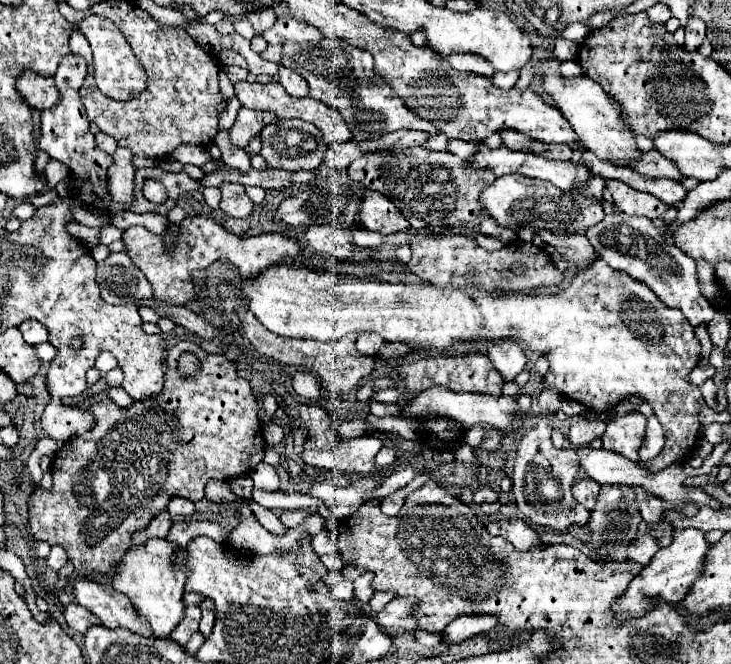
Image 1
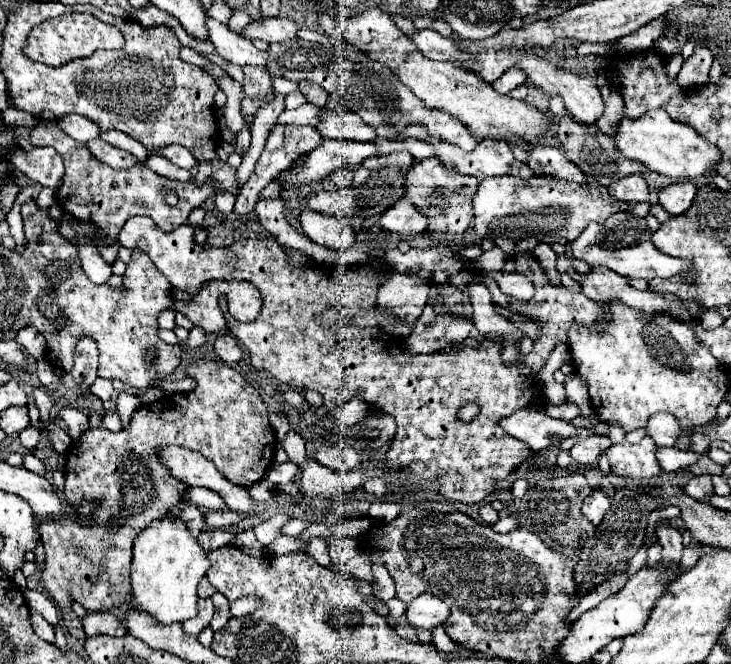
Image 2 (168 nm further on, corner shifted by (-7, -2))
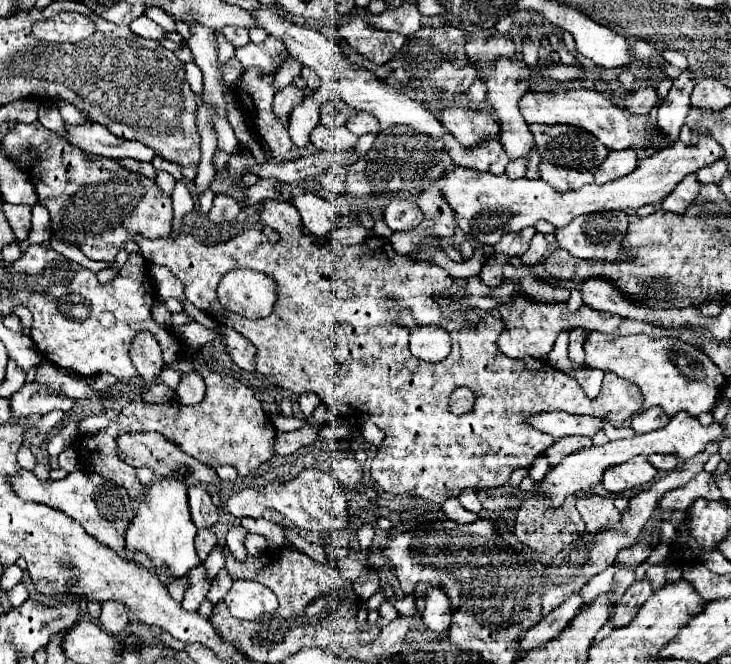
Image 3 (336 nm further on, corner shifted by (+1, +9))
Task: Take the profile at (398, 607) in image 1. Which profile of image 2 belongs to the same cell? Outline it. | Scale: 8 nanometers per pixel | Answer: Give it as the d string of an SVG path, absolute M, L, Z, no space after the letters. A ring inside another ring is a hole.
M430 593L416 597L406 609L406 619L410 621L412 627L430 631L438 625L444 625L444 619L448 619L448 615L450 615L448 605Z

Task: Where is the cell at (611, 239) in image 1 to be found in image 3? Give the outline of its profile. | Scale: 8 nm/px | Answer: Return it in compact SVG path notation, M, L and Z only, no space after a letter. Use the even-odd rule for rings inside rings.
M592 212L588 216L576 216L570 224L558 228L556 240L560 248L570 252L576 258L582 260L604 260L604 262L616 262L626 260L630 254L624 250L624 236L628 230L628 214L624 212Z

